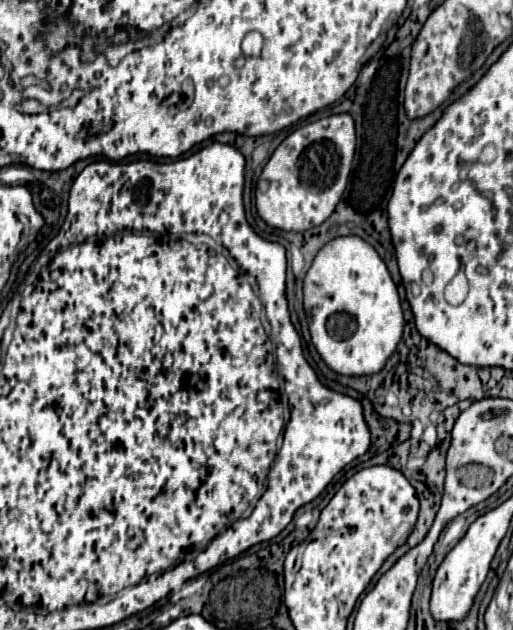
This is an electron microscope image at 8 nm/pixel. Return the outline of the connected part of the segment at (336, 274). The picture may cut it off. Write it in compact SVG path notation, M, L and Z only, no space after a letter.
M356 235L336 237L318 251L312 267L304 277L304 309L310 311L308 329L312 345L320 353L322 361L338 375L366 377L382 371L388 357L396 351L402 339L404 317L398 289L376 249Z

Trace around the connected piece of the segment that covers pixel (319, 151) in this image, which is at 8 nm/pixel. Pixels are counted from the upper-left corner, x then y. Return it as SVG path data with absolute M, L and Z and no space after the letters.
M348 113L312 121L290 133L276 147L256 183L256 209L264 223L282 231L306 231L324 223L346 189L354 145L354 119Z

